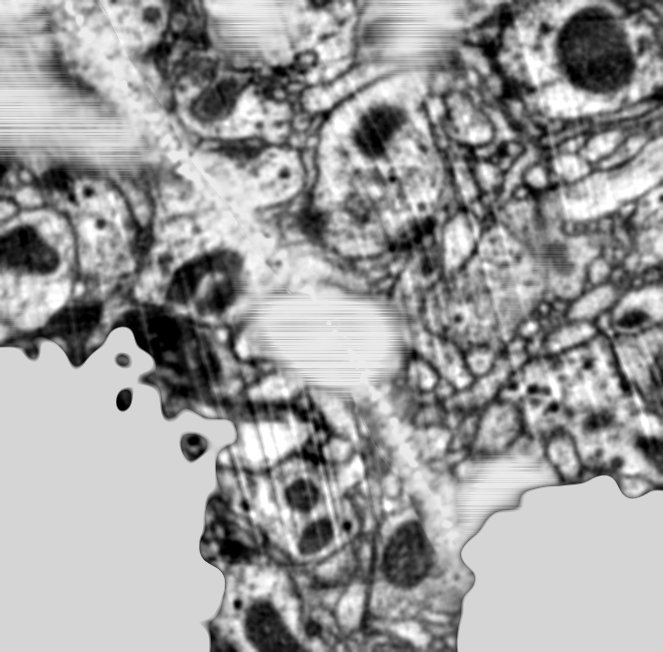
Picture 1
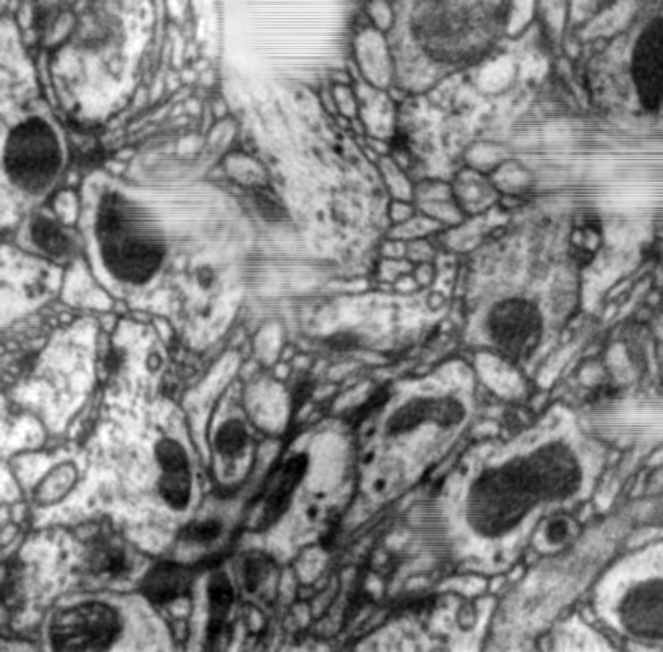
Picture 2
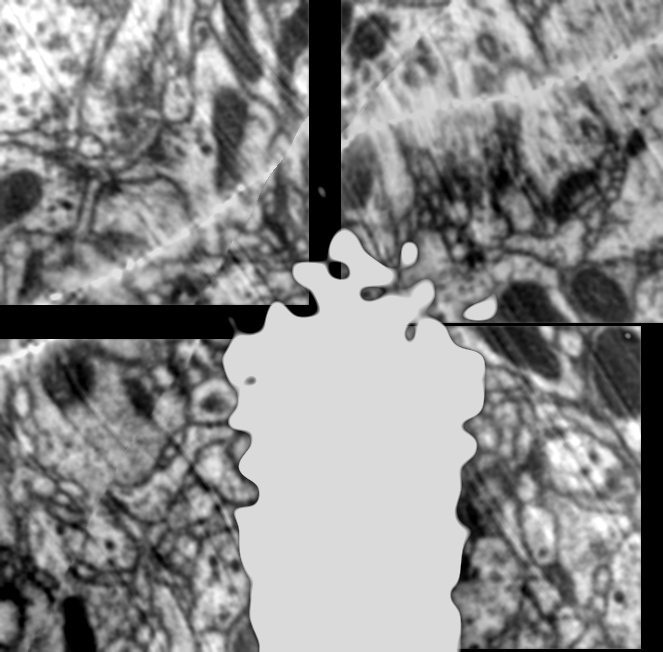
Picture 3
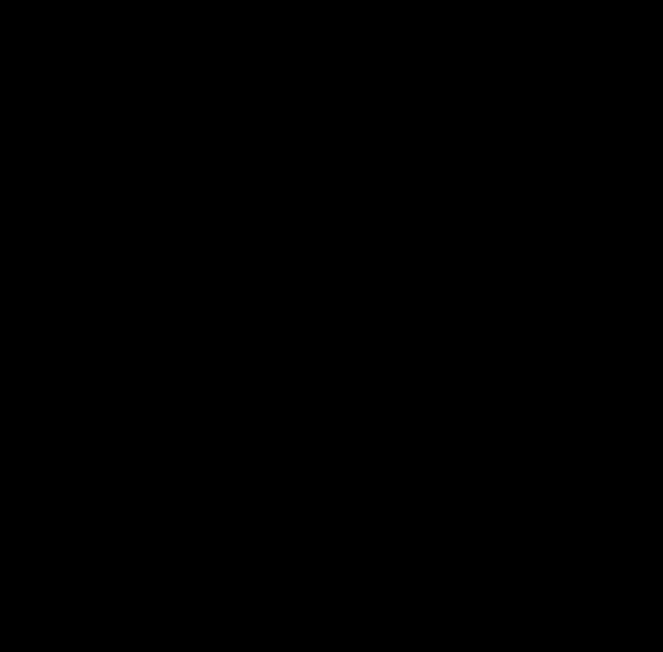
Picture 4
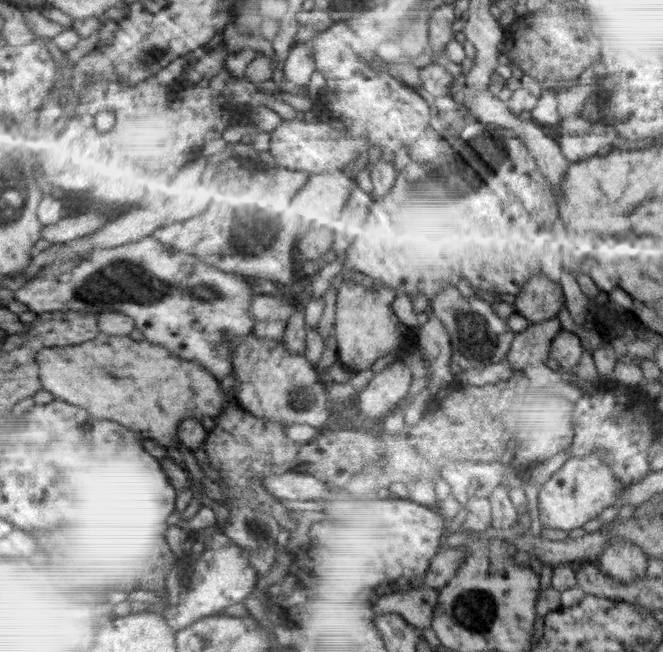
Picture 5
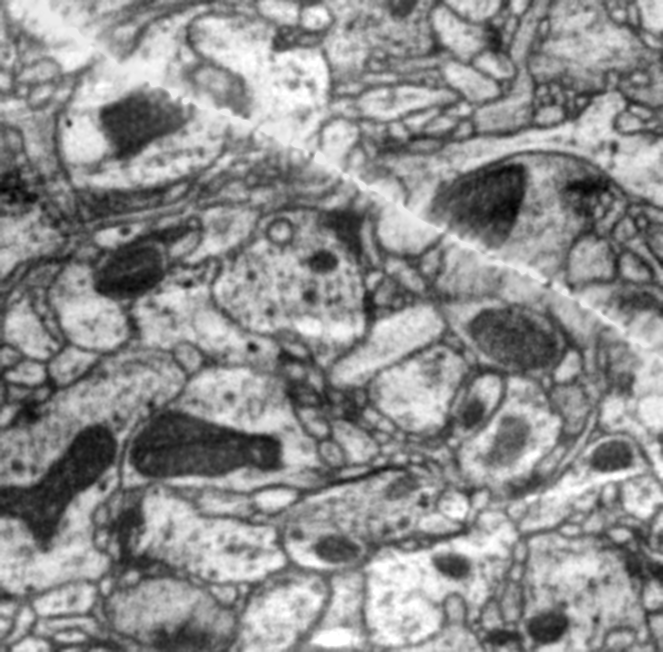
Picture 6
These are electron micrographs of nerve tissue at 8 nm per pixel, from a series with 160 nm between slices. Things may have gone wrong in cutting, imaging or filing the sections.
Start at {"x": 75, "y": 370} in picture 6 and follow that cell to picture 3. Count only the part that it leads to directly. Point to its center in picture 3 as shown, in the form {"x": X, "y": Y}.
{"x": 209, "y": 164}

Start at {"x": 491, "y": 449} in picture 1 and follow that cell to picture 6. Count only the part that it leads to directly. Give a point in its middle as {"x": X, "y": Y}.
{"x": 594, "y": 258}

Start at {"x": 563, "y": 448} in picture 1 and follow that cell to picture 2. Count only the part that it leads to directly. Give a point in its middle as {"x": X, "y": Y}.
{"x": 483, "y": 155}

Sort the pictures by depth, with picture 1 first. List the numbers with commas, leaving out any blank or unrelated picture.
1, 2, 3, 5, 6

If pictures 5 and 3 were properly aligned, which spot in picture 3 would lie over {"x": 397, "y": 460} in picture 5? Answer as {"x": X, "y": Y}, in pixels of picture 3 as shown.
{"x": 61, "y": 378}

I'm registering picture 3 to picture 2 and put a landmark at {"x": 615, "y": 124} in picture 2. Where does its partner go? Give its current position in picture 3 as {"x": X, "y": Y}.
{"x": 106, "y": 584}

